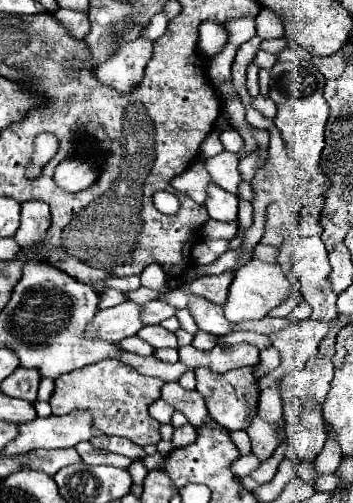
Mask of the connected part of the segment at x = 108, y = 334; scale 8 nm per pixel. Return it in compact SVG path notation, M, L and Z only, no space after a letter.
M125 301L117 307L97 311L91 323L85 327L87 339L103 339L107 343L119 343L125 337L135 335L143 325L139 321L141 305Z

